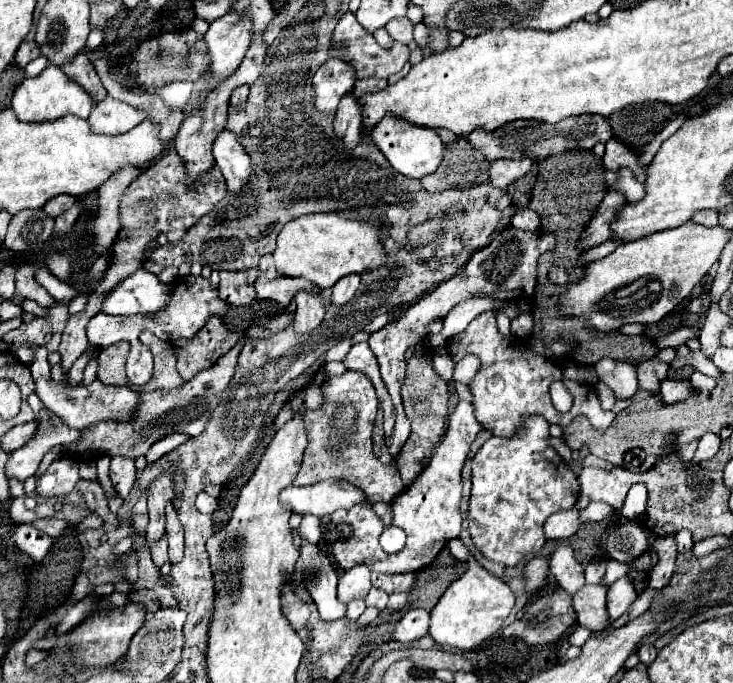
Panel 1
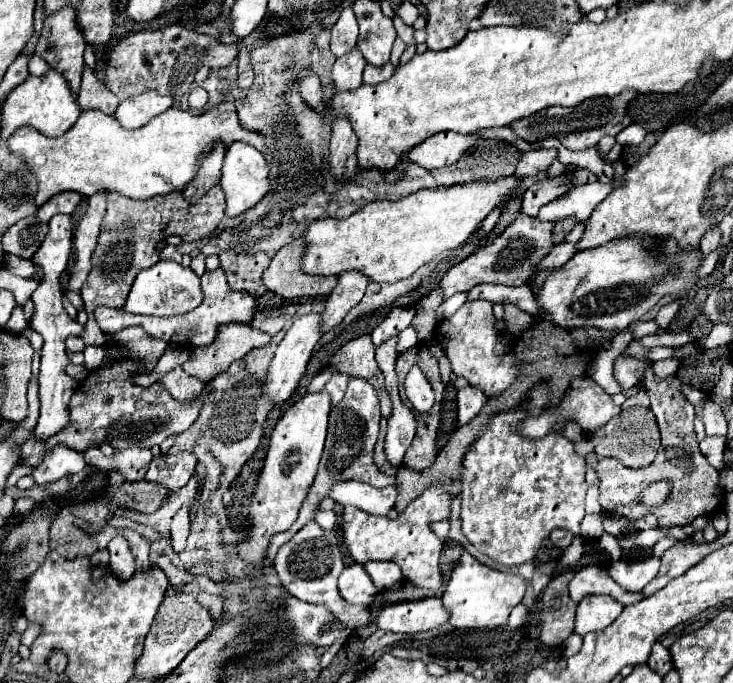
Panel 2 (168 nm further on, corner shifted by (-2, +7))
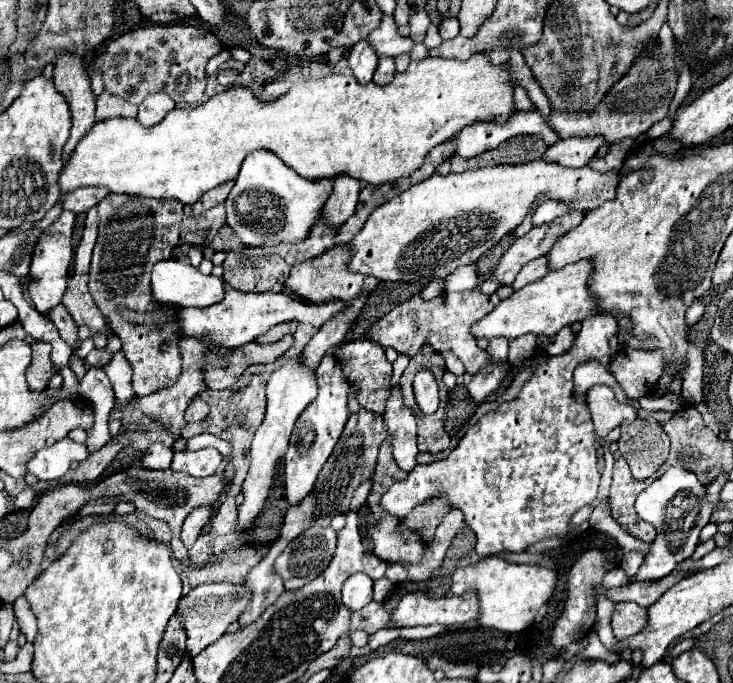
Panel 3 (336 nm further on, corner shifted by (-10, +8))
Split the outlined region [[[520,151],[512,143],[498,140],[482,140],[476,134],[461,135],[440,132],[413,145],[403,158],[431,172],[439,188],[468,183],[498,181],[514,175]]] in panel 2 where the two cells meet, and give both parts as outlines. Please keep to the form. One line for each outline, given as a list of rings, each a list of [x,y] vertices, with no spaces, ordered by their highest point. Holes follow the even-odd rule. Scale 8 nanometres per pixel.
[[[440,132],[413,145],[403,158],[426,171],[456,163],[480,138],[476,134],[461,135],[454,132]]]
[[[480,139],[474,146],[470,147],[456,163],[439,169],[433,169],[431,174],[439,188],[448,188],[468,183],[498,181],[504,177],[514,175],[520,153],[512,143],[507,143],[502,140]]]

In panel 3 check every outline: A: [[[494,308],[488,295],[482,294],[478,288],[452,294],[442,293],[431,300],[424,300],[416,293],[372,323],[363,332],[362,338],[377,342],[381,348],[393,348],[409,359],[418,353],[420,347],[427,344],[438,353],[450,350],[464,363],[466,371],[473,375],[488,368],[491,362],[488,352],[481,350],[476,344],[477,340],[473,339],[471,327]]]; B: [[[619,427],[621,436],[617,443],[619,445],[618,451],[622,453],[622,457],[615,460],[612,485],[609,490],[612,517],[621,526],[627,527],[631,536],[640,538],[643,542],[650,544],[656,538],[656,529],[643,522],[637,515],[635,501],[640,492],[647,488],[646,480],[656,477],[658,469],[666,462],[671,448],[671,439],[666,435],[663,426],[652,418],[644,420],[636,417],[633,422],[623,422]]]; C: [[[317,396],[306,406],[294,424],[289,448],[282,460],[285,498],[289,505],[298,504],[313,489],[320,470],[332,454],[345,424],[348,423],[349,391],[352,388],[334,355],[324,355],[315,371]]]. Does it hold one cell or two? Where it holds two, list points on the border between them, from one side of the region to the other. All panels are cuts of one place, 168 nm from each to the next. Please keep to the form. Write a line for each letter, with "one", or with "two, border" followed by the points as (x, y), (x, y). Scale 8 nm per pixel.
A: one
B: two, border (623, 456), (630, 473), (636, 479), (645, 480)
C: one

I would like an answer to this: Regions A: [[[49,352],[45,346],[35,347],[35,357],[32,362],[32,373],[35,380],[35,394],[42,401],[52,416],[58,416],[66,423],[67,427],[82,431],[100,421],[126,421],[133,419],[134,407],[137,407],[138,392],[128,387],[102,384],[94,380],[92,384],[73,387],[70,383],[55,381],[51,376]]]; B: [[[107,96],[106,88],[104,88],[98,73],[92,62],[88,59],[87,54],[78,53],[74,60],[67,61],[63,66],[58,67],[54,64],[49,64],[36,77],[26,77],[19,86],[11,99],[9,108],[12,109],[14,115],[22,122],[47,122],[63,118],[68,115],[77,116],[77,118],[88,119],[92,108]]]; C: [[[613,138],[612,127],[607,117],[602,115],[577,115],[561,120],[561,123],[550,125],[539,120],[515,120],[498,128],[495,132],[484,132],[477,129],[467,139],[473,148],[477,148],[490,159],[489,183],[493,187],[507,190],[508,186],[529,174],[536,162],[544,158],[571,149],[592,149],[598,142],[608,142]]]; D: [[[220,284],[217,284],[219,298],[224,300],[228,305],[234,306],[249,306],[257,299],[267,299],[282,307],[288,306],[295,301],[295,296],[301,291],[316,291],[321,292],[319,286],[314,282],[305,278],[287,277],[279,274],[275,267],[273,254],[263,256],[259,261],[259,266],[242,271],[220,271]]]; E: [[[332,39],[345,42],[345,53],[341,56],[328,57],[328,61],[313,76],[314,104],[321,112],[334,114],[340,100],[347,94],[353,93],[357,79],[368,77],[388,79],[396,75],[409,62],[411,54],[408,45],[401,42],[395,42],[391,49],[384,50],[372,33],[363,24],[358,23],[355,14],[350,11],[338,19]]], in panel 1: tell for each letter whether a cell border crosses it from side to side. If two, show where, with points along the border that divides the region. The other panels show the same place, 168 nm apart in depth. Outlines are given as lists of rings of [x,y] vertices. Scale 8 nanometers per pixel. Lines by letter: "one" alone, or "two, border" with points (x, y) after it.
A: one
B: two, border (61, 67), (87, 93), (94, 105)
C: two, border (536, 161), (531, 157), (525, 157), (520, 159), (501, 158), (495, 159), (492, 162)
D: two, border (257, 267), (258, 275), (253, 284), (257, 298)
E: two, border (339, 56), (344, 58), (354, 68), (354, 74), (357, 78)

